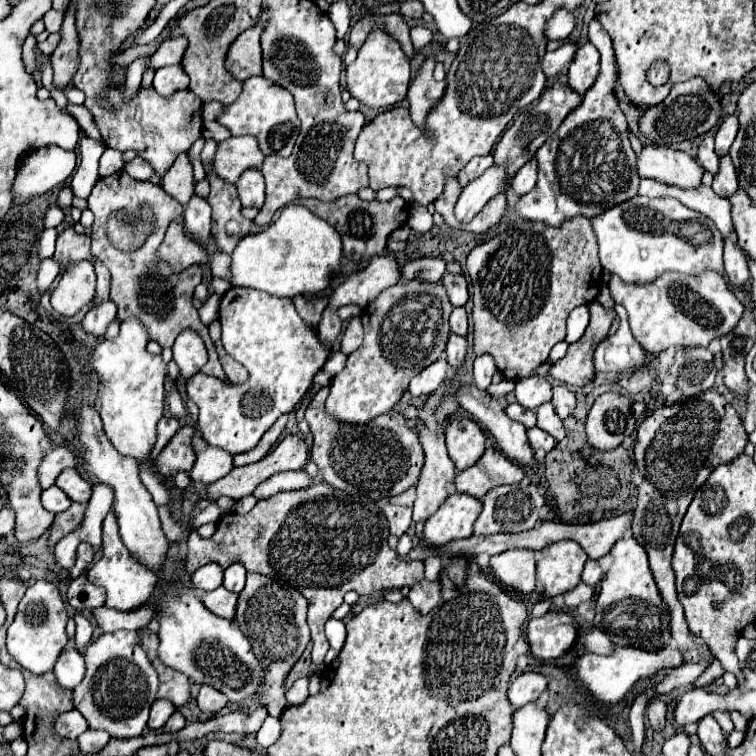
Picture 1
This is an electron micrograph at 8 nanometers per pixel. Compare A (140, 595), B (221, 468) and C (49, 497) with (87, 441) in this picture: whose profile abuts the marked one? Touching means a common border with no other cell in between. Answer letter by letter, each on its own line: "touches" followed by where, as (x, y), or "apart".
A: touches (128, 548)
B: apart
C: apart

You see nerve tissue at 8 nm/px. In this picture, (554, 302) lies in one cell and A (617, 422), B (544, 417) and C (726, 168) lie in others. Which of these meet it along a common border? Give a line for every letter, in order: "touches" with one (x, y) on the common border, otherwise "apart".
A: apart
B: apart
C: apart

